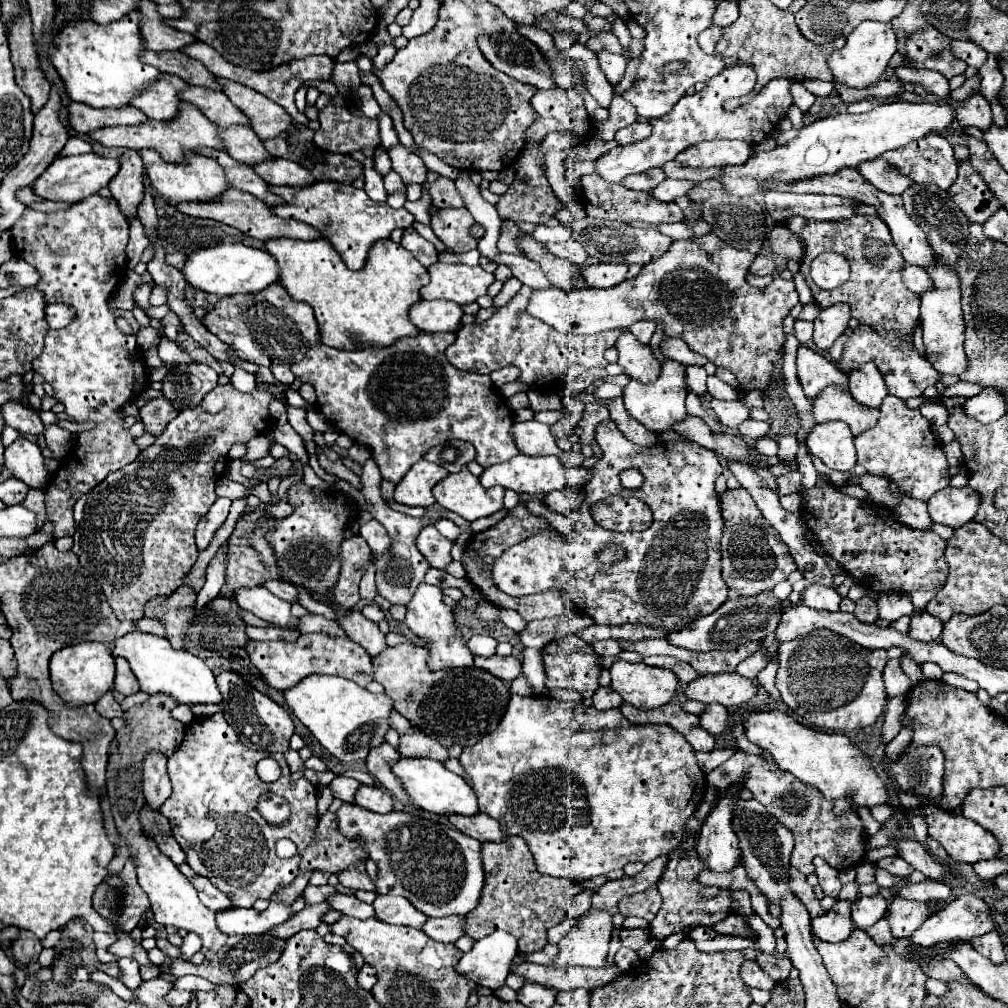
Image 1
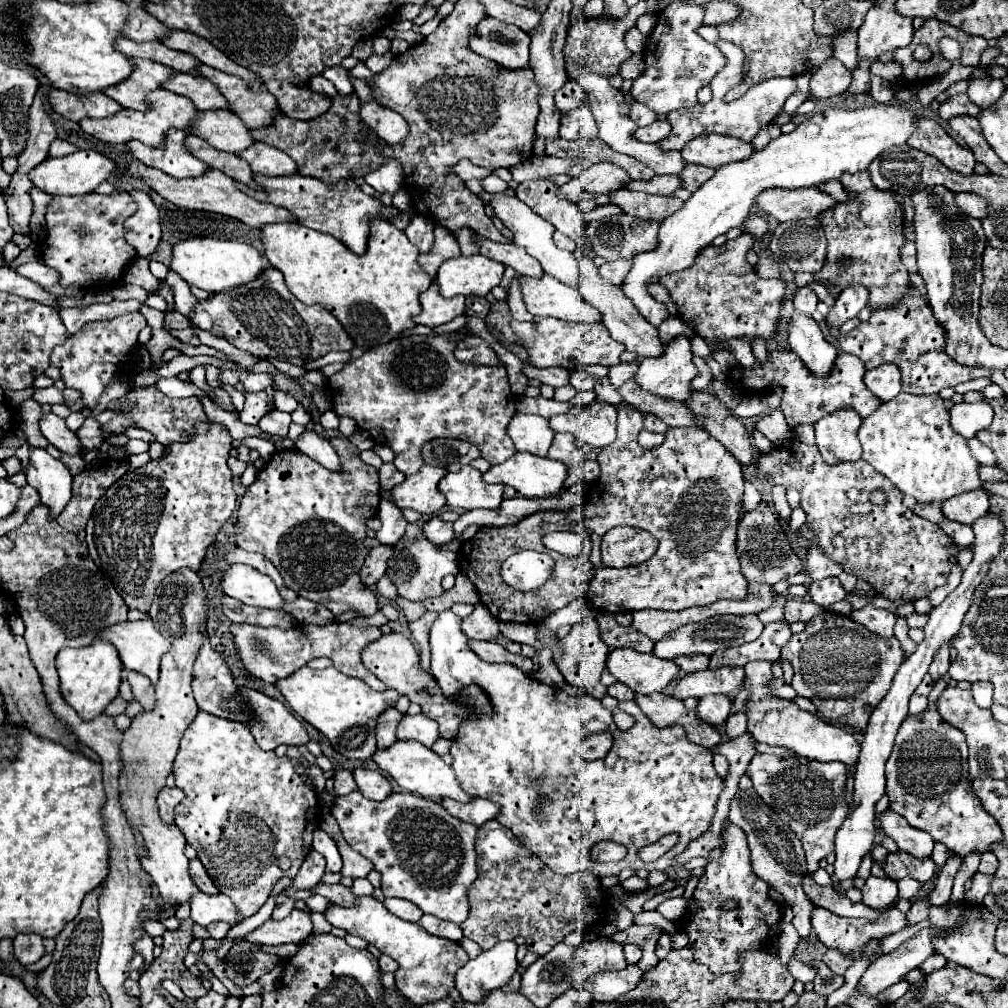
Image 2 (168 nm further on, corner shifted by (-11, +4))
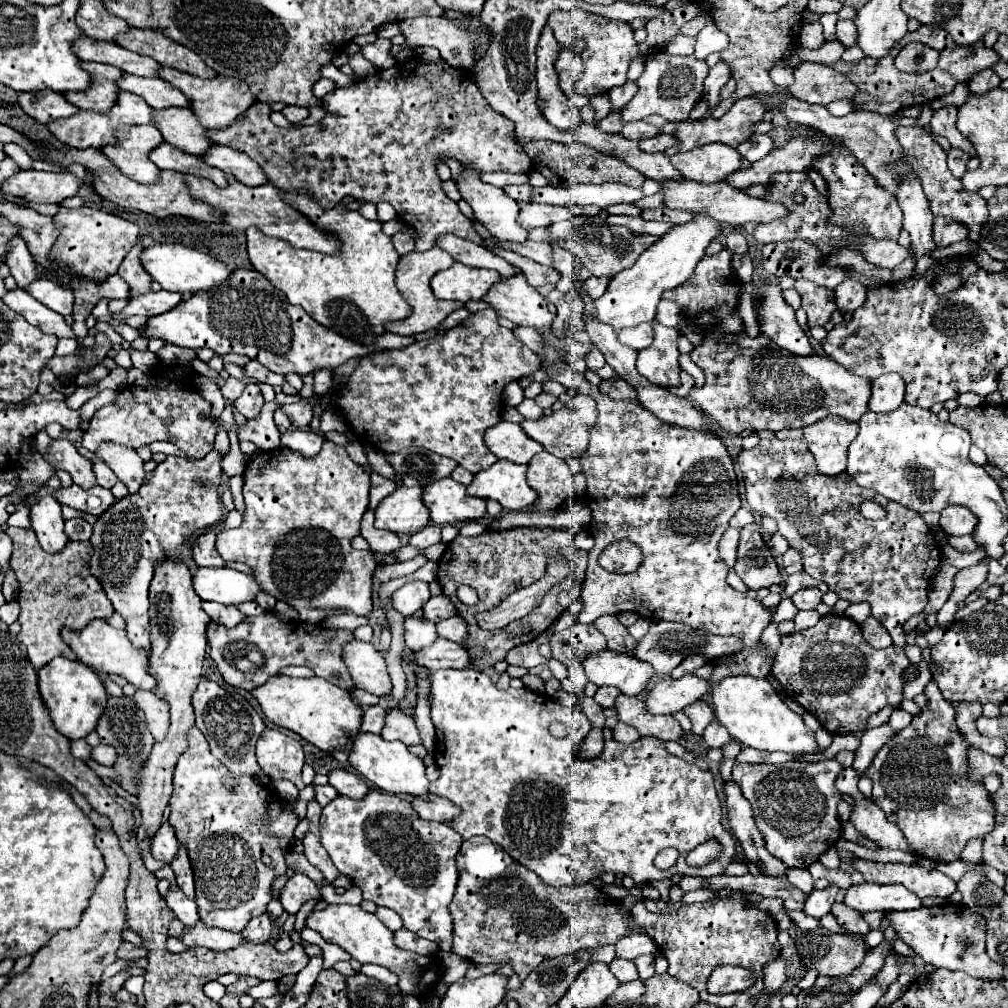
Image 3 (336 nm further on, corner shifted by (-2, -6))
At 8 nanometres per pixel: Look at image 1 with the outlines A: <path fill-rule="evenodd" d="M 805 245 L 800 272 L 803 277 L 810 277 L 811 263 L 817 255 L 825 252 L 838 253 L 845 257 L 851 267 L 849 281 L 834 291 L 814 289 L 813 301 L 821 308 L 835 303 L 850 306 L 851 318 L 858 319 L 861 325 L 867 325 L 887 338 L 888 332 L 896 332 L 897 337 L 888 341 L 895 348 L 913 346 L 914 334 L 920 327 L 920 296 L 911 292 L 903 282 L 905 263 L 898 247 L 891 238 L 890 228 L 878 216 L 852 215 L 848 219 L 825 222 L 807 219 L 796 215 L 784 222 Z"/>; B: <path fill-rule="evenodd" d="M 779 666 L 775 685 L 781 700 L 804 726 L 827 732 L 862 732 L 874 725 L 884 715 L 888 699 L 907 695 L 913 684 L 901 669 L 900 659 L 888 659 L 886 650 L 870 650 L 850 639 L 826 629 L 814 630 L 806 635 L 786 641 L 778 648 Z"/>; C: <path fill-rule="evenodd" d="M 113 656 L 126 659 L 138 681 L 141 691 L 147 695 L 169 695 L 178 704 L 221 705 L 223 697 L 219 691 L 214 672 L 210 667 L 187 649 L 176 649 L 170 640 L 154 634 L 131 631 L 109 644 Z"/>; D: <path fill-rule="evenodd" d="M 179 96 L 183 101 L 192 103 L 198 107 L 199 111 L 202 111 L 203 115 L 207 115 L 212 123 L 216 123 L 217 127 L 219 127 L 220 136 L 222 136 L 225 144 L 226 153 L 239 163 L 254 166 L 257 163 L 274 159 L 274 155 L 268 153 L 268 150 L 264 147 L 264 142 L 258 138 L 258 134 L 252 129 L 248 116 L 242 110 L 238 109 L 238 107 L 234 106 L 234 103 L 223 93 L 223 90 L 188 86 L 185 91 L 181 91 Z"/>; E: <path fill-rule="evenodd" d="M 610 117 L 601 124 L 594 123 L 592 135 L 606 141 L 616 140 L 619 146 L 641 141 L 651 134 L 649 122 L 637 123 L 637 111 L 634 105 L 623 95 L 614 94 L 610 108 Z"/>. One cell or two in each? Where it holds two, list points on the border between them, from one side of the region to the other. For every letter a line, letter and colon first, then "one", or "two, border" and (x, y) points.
A: one
B: two, border (888, 659), (882, 671), (882, 680), (888, 698)
C: one
D: two, border (250, 126), (239, 124), (219, 128)
E: two, border (635, 122), (619, 129), (614, 134), (615, 139)

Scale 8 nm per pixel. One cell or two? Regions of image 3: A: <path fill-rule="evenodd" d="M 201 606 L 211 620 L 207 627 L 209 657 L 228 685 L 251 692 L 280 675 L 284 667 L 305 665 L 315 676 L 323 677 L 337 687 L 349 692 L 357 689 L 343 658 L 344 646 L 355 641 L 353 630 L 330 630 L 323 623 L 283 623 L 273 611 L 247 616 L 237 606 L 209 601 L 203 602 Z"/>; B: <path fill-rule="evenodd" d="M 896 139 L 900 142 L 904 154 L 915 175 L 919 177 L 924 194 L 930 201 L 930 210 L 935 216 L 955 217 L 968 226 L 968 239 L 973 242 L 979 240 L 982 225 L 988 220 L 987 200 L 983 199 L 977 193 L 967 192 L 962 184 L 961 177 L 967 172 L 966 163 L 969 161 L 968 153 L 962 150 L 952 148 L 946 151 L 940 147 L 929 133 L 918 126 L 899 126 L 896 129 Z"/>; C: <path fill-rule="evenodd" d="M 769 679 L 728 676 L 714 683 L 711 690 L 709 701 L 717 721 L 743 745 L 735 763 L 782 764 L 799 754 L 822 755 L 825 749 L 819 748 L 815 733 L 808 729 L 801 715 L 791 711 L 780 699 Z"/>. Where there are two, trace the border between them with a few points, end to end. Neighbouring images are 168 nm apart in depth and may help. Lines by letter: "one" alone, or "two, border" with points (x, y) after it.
A: two, border (246, 615), (241, 622), (231, 627), (211, 622)
B: two, border (947, 153), (947, 167), (960, 179)
C: two, border (743, 746), (757, 748), (760, 751), (782, 751), (795, 755)

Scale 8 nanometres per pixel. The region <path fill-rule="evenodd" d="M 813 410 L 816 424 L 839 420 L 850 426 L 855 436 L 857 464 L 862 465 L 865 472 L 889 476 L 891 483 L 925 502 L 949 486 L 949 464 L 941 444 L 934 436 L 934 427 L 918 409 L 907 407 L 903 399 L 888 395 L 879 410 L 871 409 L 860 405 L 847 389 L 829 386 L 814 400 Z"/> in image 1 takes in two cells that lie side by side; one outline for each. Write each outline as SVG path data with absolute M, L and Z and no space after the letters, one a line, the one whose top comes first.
M829 386L813 402L816 424L839 420L850 426L854 436L870 431L879 421L880 411L860 405L847 389Z
M894 395L884 398L879 411L879 421L874 428L855 436L857 464L862 465L865 472L889 476L891 483L902 487L907 494L929 502L930 497L948 487L951 480L946 454L934 436L934 427L918 409L907 407L903 399Z

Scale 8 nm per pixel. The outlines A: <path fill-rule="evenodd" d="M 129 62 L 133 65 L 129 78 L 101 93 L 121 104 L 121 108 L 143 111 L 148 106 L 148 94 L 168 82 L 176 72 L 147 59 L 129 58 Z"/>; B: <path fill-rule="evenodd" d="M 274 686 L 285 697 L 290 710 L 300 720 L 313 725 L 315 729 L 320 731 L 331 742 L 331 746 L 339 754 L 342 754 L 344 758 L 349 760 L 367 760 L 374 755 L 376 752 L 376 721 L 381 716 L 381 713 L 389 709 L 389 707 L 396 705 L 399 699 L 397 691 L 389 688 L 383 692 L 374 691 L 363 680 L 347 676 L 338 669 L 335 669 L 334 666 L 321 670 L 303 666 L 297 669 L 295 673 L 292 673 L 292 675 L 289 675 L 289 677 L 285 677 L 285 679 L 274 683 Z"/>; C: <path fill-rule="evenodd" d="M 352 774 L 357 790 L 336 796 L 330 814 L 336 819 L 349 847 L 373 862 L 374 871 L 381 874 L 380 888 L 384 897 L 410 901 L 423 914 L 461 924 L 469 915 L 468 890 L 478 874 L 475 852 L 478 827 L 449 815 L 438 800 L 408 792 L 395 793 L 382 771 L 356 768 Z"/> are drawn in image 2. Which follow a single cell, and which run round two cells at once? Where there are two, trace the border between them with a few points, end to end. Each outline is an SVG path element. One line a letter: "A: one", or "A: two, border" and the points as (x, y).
A: one
B: one
C: two, border (357, 790), (373, 800), (380, 800), (392, 791)

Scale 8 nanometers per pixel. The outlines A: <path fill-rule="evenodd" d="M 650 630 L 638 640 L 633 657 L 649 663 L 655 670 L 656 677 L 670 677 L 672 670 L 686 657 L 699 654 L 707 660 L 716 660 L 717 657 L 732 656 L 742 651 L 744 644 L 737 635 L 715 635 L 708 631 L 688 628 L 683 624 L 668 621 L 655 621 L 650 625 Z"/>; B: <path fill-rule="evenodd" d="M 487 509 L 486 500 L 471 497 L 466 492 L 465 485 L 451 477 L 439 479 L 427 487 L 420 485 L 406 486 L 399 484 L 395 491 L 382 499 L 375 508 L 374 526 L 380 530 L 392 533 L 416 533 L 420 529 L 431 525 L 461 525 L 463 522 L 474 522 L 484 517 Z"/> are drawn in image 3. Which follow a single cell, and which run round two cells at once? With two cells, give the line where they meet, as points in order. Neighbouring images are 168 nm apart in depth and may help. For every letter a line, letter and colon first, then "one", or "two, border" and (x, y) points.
A: one
B: two, border (423, 487), (423, 504), (428, 509), (429, 519), (432, 522)

